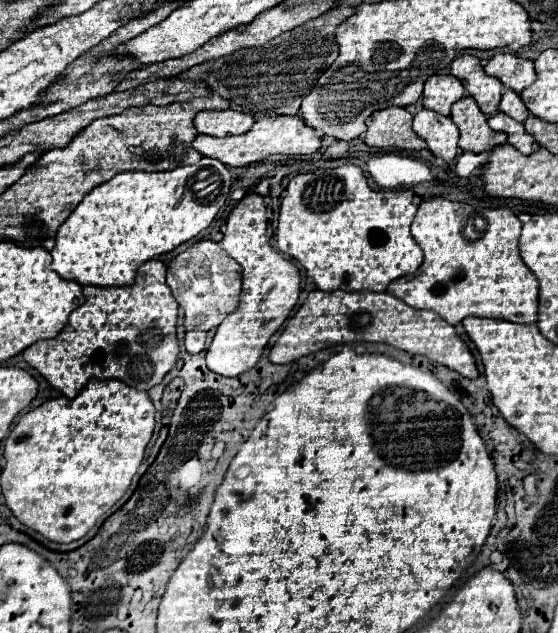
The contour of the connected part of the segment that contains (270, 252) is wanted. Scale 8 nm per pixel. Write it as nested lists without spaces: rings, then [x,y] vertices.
[[[248,193],[228,215],[222,247],[242,265],[242,295],[240,307],[218,325],[206,351],[206,365],[218,375],[238,377],[256,365],[268,339],[286,321],[290,309],[296,305],[300,293],[300,273],[290,259],[270,245],[270,239],[266,237],[266,203],[258,193]]]

